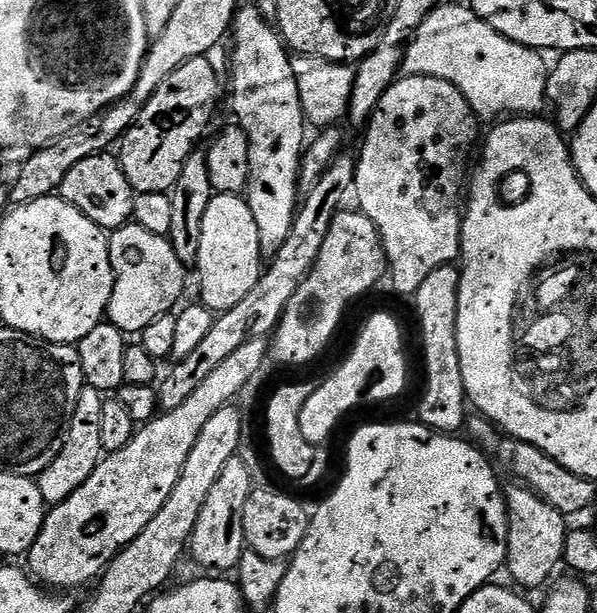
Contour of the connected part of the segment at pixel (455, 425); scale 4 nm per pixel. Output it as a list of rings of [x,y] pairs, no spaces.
[[[457,265],[434,270],[416,291],[414,303],[420,320],[426,362],[426,393],[418,410],[419,423],[444,435],[459,433],[467,423],[468,399],[462,381],[461,356],[457,346],[458,292],[461,274]]]

